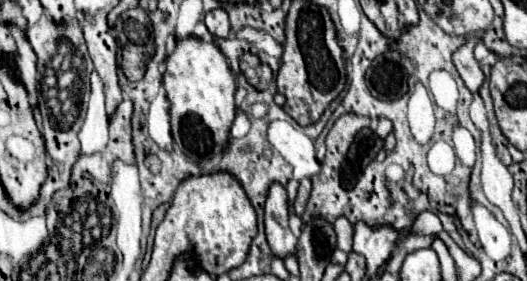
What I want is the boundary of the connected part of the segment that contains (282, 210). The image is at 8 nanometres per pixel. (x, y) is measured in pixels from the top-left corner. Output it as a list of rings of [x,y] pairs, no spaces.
[[[274,182],[268,190],[264,224],[266,224],[266,240],[274,256],[284,258],[296,252],[298,238],[288,228],[288,194],[286,188],[280,186],[278,182]]]

